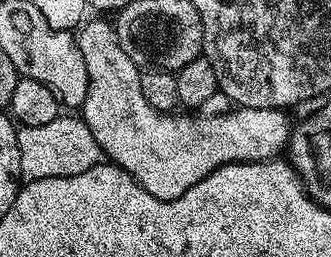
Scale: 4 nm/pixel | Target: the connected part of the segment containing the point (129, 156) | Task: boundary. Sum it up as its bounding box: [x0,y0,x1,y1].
[76,22,291,198]

